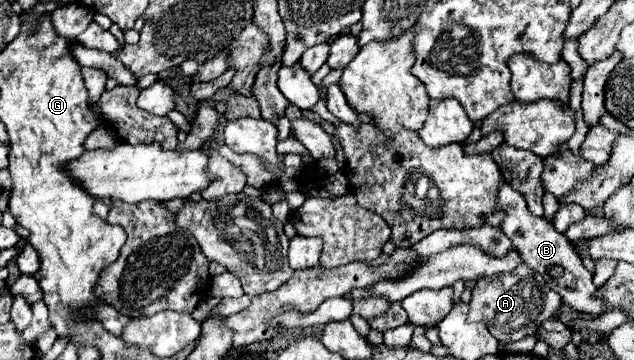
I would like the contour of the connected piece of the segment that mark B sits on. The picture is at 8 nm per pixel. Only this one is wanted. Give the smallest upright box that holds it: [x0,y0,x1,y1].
[498,182,608,316]

